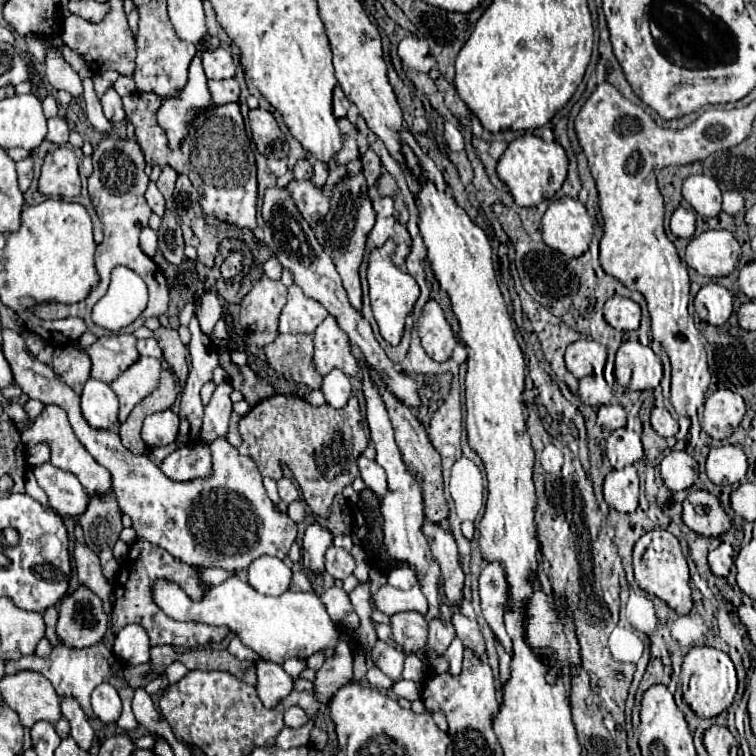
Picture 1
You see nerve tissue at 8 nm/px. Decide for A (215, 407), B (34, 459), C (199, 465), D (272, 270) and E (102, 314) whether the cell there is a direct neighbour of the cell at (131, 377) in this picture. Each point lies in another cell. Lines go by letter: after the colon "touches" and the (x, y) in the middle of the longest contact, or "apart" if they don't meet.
A: apart
B: apart
C: apart
D: apart
E: apart

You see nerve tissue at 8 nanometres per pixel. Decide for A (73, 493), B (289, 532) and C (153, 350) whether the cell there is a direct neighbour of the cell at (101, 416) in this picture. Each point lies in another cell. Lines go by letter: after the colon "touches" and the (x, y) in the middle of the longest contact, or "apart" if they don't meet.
A: apart
B: touches (86, 419)
C: apart

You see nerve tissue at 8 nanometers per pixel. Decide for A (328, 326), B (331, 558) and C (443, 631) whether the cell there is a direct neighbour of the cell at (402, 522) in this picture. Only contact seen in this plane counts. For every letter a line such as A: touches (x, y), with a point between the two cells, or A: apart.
A: touches (359, 366)
B: apart
C: touches (436, 617)

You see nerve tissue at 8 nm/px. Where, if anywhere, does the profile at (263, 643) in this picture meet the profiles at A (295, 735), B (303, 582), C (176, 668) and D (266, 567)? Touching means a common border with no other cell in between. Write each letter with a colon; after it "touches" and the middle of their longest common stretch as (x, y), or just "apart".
A: apart
B: touches (300, 591)
C: apart
D: touches (261, 592)

